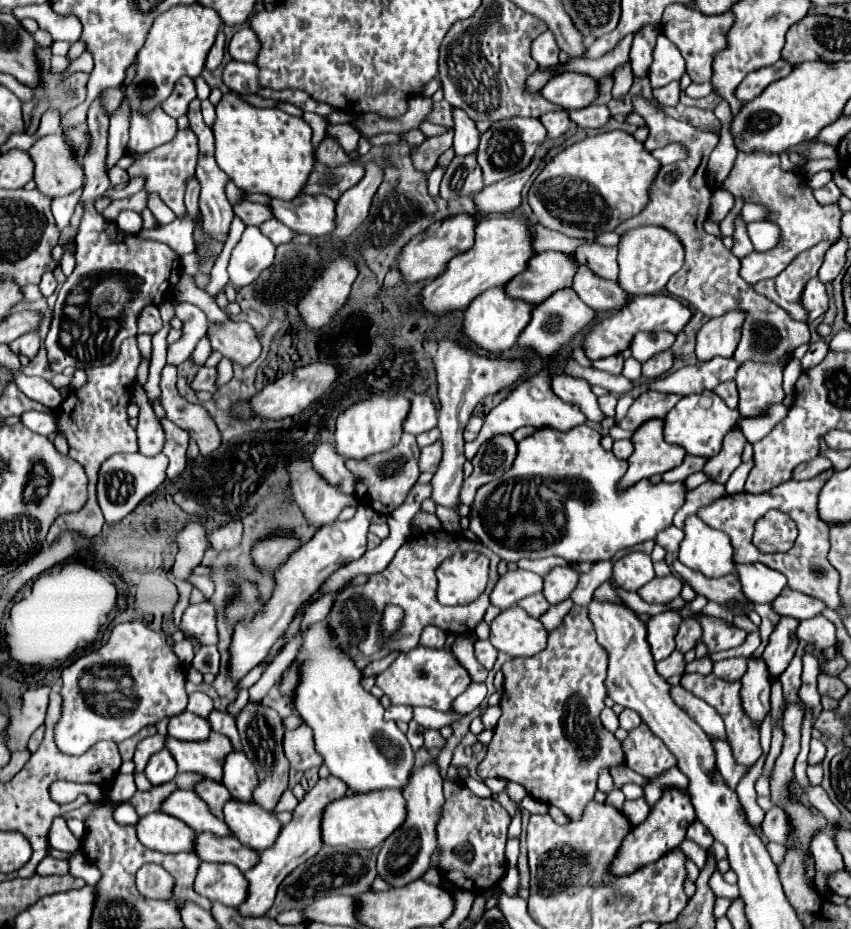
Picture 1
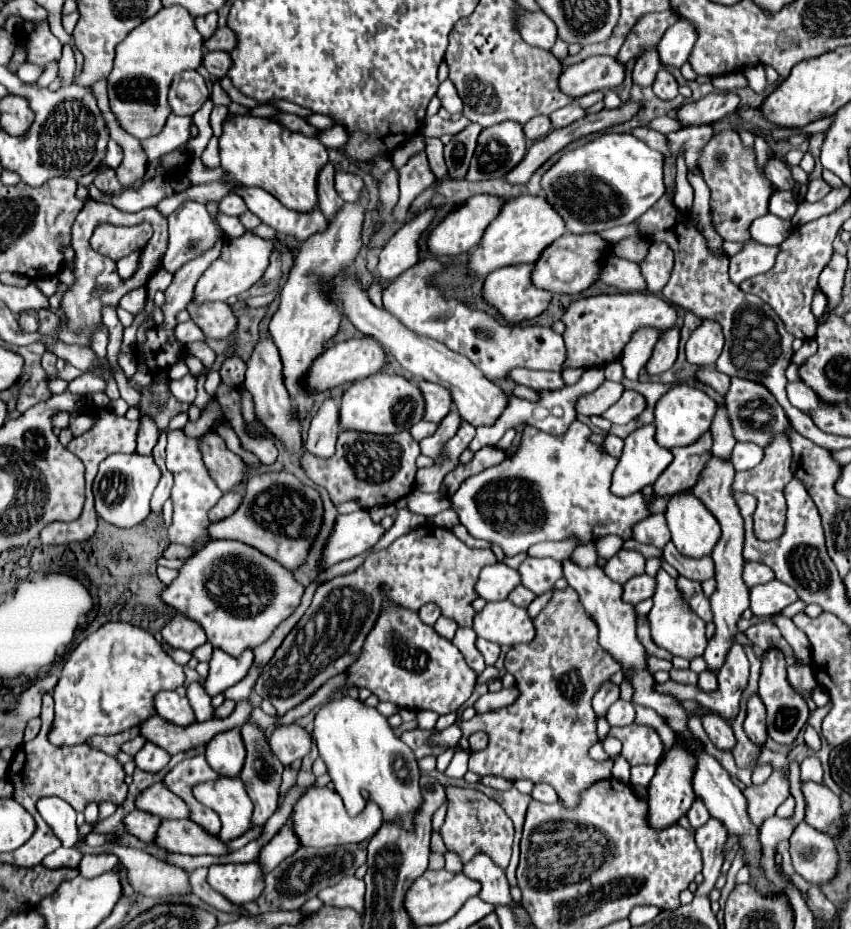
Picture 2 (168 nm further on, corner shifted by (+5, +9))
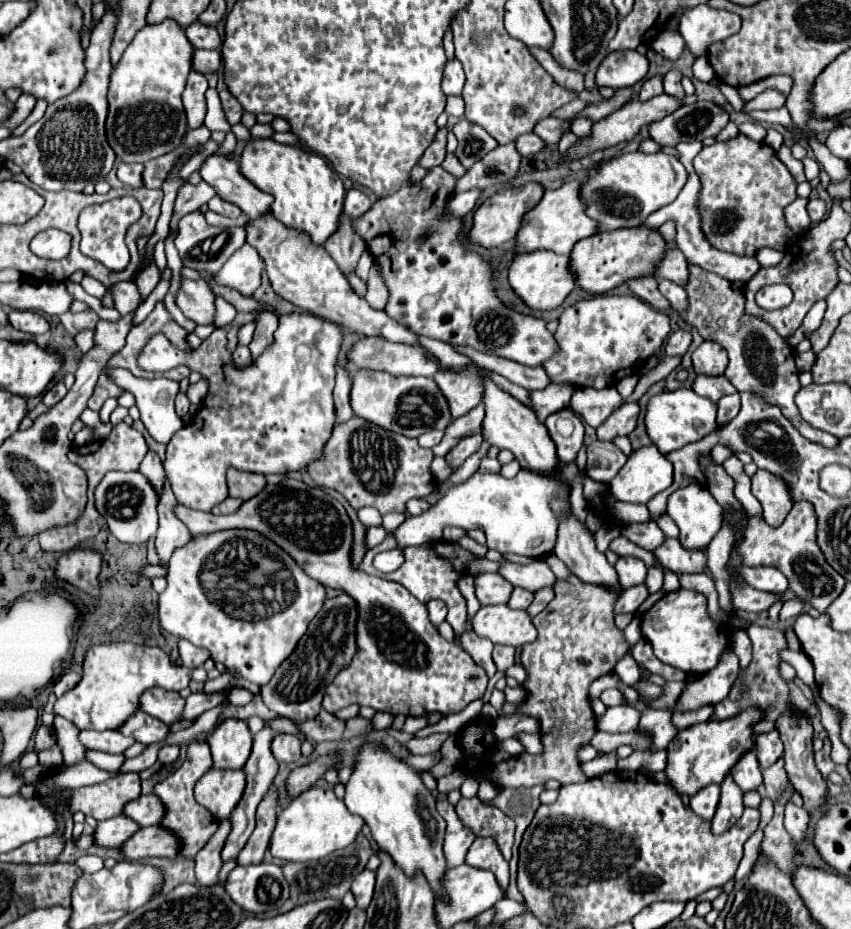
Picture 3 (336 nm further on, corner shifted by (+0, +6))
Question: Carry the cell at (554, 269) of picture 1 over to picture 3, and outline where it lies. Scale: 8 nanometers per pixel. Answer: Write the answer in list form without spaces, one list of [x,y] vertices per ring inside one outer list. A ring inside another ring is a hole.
[[[619,228],[615,232],[603,232],[603,234],[593,234],[591,238],[583,238],[575,244],[575,250],[571,250],[571,272],[575,274],[575,284],[589,292],[589,294],[603,294],[619,284],[623,284],[629,278],[637,276],[649,276],[653,274],[653,266],[659,262],[659,258],[665,252],[665,240],[657,230],[647,230],[647,228]]]

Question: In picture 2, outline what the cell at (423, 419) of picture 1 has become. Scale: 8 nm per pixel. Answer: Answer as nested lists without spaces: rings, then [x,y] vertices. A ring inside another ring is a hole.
[[[420,381],[418,387],[422,389],[422,395],[426,399],[426,415],[424,415],[424,419],[440,423],[448,415],[450,407],[452,407],[450,391],[446,387],[442,387],[438,383],[430,383],[430,381]]]

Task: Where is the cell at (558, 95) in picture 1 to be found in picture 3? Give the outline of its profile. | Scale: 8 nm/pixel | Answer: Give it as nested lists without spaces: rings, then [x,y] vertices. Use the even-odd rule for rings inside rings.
[[[621,50],[621,52],[611,52],[603,62],[599,64],[599,70],[595,74],[595,84],[599,88],[609,86],[609,88],[629,88],[635,82],[643,80],[647,74],[649,62],[643,54],[637,50]]]

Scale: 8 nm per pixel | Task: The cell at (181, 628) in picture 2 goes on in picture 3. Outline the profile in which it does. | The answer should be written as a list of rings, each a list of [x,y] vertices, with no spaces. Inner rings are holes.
[[[185,638],[179,640],[179,656],[181,656],[183,666],[187,666],[187,668],[197,668],[197,666],[201,666],[201,664],[209,658],[207,650],[193,646],[193,644],[187,642]]]

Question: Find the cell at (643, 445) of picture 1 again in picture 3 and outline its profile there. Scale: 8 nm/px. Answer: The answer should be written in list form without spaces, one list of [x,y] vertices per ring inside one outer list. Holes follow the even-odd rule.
[[[655,444],[633,450],[619,474],[609,482],[613,496],[621,502],[647,504],[657,492],[673,482],[671,462],[657,450]]]

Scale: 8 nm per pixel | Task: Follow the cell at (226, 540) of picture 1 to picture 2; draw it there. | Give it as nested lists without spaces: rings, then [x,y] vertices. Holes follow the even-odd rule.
[[[230,491],[230,493],[224,493],[224,497],[210,509],[210,519],[224,519],[226,515],[232,515],[238,505],[242,503],[242,495],[238,491]]]

